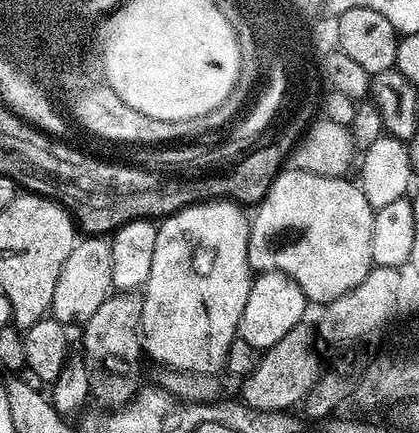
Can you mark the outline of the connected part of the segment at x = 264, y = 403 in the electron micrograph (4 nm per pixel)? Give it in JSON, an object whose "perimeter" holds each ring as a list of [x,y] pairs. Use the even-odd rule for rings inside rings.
{"perimeter":[[[304,324],[293,327],[288,335],[273,347],[264,350],[260,356],[257,368],[250,376],[242,378],[243,394],[241,400],[250,409],[257,411],[291,411],[302,402],[303,396],[313,387],[313,383],[321,374],[313,353],[313,347],[305,336]],[[295,405],[295,406],[294,406]]]}

